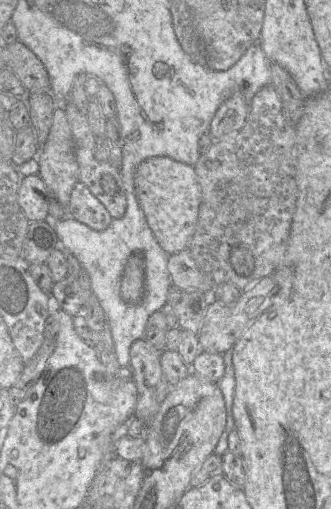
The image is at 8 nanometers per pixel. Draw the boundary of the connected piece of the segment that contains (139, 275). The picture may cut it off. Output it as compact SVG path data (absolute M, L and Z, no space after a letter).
M141 251L128 258L121 279L120 294L129 305L140 305L144 299L145 259Z

